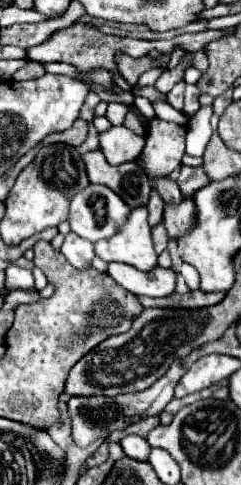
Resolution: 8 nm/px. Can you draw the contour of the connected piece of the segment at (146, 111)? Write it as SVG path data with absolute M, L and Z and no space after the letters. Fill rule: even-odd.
M136 97L134 105L140 109L140 113L142 113L148 121L152 121L152 119L156 117L156 113L154 113L154 109L152 109L152 103L150 103L148 99L144 99L144 97Z

